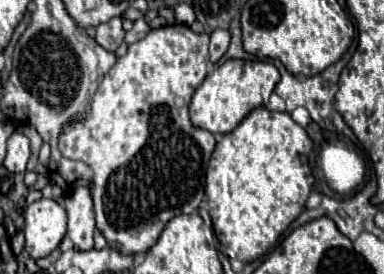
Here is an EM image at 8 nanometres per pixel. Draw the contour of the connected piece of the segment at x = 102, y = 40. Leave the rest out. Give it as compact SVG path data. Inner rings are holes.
M111 18L109 22L97 26L95 40L99 46L103 46L109 52L115 52L123 42L123 38L125 38L125 30L121 26L121 18Z

